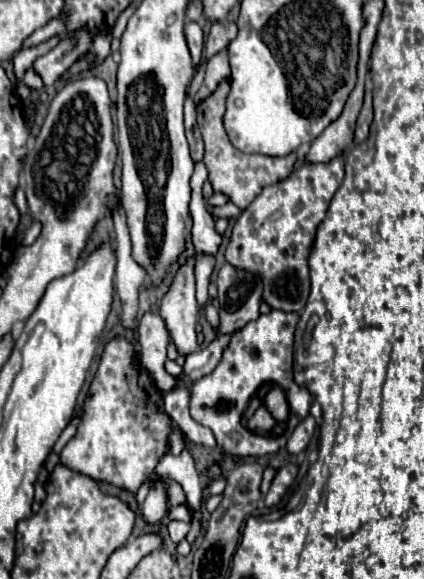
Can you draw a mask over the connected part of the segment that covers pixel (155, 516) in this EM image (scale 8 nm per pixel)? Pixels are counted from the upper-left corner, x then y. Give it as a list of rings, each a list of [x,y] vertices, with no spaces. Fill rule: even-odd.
[[[155,480],[155,484],[151,486],[145,502],[141,504],[141,512],[143,512],[143,518],[147,522],[159,522],[159,520],[163,520],[167,516],[169,498],[167,498],[163,480]]]

